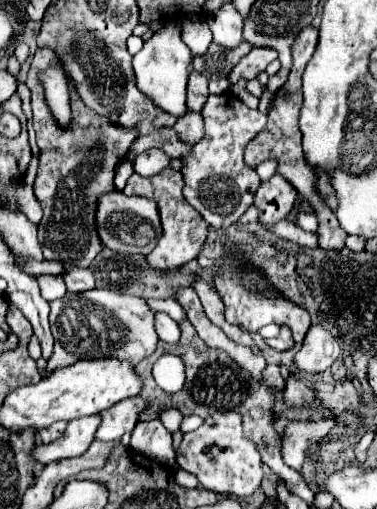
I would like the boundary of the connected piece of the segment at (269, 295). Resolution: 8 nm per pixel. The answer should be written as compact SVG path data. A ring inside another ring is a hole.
M226 262L224 270L216 278L216 290L218 290L220 298L224 300L226 320L230 324L246 328L248 332L258 332L262 326L272 324L272 322L282 324L282 326L288 326L292 330L294 342L300 346L304 336L306 336L306 332L312 326L310 314L304 308L298 308L296 304L284 300L274 288L268 288L268 284L264 284L264 278L258 276L258 272L254 272L252 268L236 270L236 274L234 274L234 264Z

